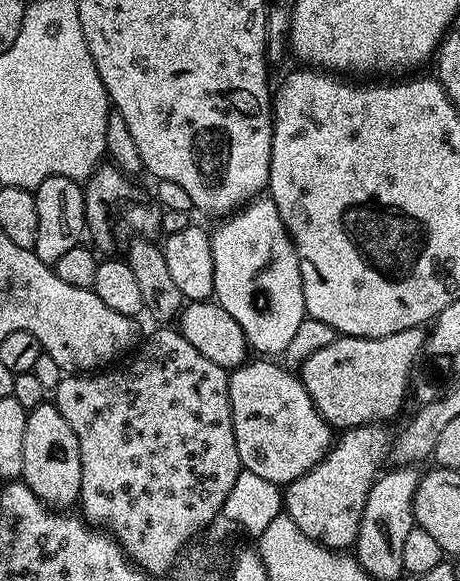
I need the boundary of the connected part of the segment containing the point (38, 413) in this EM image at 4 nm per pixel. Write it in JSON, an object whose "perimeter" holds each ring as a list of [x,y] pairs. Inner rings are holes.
{"perimeter":[[[44,401],[28,410],[24,448],[22,483],[29,485],[35,496],[52,509],[74,508],[79,502],[81,493],[81,449],[77,445],[77,433],[73,433],[73,425],[69,425],[69,421],[61,417],[61,409],[57,409],[54,402]]]}

